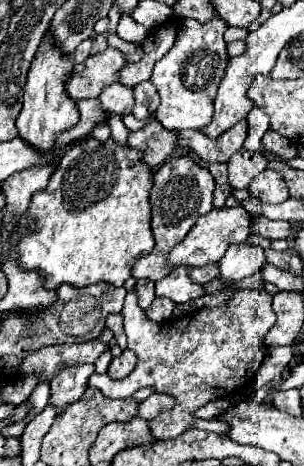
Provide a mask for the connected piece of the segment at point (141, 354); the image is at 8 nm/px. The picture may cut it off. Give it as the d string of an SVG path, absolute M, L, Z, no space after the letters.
M265 288L239 290L239 294L235 294L227 306L219 306L219 310L185 314L161 324L145 318L137 304L135 290L131 290L125 296L121 314L125 318L125 334L129 338L127 348L137 354L137 366L127 378L121 380L112 380L107 374L91 374L89 386L113 399L131 396L135 390L147 386L157 394L169 394L175 398L173 408L149 420L149 430L155 440L173 440L191 430L197 420L195 410L211 400L229 396L239 382L245 382L245 376L251 384L263 362L263 338L275 324L271 296Z

